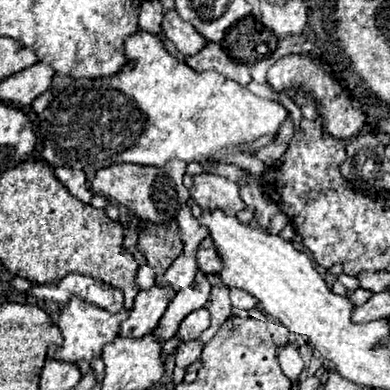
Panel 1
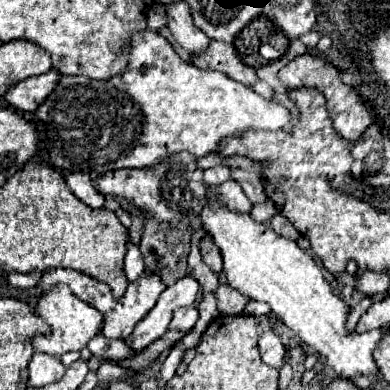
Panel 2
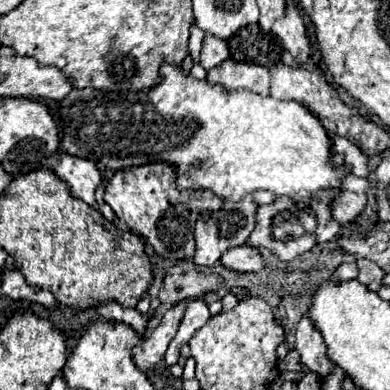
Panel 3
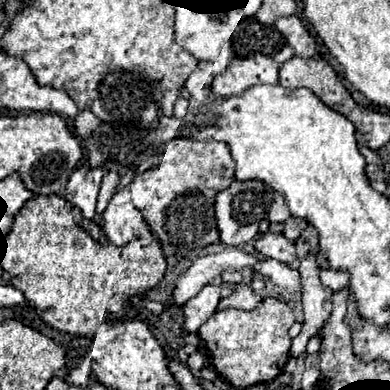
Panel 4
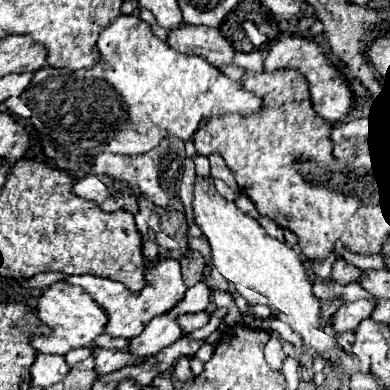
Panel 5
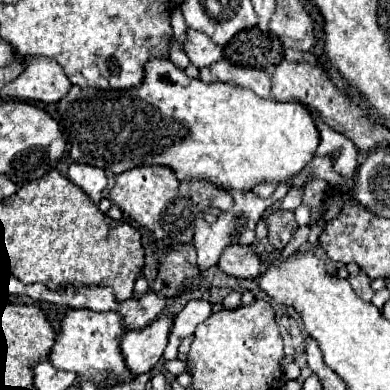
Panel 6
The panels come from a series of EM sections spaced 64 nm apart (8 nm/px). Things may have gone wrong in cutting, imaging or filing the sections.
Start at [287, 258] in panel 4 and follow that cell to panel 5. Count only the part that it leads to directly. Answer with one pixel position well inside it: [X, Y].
[199, 242]

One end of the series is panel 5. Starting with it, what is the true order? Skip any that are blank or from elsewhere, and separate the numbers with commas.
5, 2, 1, 6, 3, 4

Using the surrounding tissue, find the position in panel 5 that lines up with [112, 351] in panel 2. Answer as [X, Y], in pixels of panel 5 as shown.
[124, 348]

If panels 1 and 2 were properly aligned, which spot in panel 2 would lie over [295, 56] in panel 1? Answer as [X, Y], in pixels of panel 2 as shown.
[305, 60]

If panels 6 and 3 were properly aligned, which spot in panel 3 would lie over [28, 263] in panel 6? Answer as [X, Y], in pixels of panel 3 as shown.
[34, 261]

